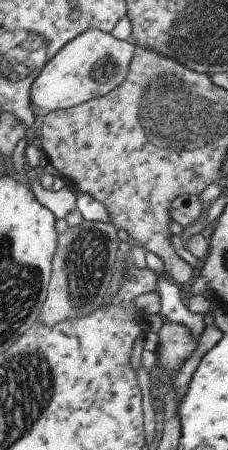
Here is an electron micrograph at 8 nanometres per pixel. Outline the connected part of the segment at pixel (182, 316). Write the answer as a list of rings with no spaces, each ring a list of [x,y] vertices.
[[[158,278],[157,285],[160,296],[160,310],[158,315],[162,324],[177,323],[186,325],[192,329],[194,337],[199,340],[205,327],[202,315],[192,313],[188,307],[184,306],[176,284],[169,284],[166,280]]]

